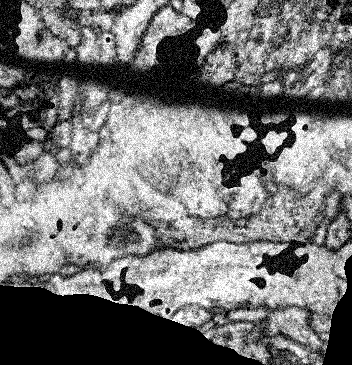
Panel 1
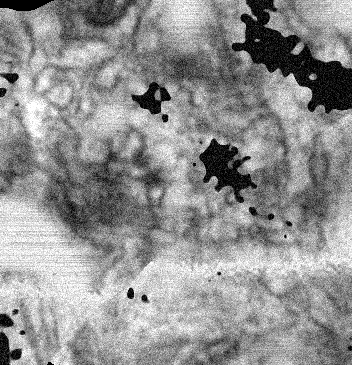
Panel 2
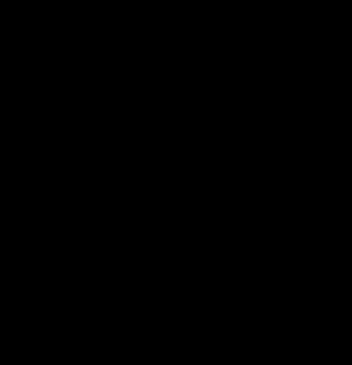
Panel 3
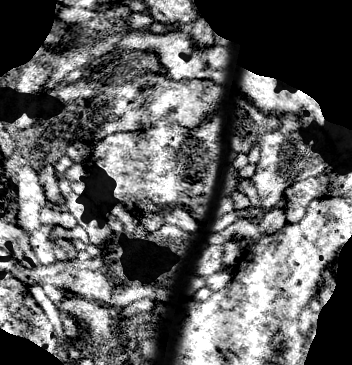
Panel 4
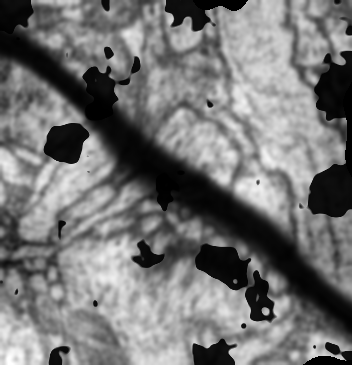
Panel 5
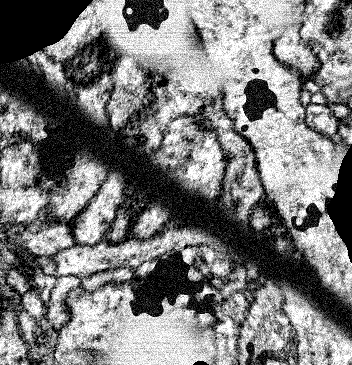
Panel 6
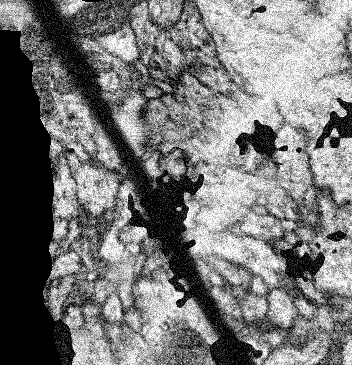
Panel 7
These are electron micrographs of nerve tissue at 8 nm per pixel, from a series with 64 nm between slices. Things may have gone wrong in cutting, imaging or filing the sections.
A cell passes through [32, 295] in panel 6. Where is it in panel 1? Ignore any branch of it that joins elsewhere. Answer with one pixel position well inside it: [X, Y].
[87, 3]

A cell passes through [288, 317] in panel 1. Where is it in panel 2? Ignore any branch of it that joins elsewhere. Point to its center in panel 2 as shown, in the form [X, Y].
[331, 54]

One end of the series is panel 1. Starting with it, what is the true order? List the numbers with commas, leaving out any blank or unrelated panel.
1, 6, 7, 5, 2, 4

